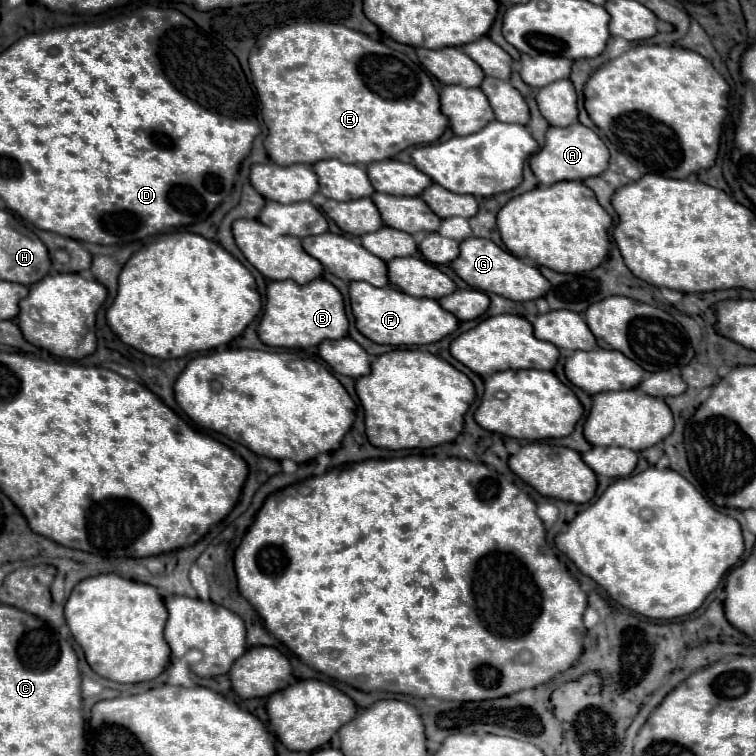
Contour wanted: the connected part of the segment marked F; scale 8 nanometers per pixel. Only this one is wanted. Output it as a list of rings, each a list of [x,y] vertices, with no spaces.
[[[364,281],[350,283],[350,305],[356,317],[356,329],[374,343],[428,345],[444,339],[458,327],[458,319],[446,313],[434,299],[412,297],[392,287],[374,287]]]

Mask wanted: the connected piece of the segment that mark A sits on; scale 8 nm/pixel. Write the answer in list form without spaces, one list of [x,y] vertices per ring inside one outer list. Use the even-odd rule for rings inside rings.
[[[572,123],[568,127],[550,127],[546,131],[546,145],[530,157],[530,169],[540,181],[540,185],[554,185],[558,181],[584,181],[596,177],[608,167],[608,149],[604,141],[582,123]]]

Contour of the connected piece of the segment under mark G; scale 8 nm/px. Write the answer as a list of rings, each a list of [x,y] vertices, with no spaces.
[[[480,237],[464,239],[460,243],[460,255],[450,265],[456,271],[456,275],[474,289],[484,293],[496,293],[512,301],[532,301],[544,297],[546,291],[550,289],[548,279],[538,271],[536,265],[526,263],[524,259],[500,249],[490,239],[480,239]]]

